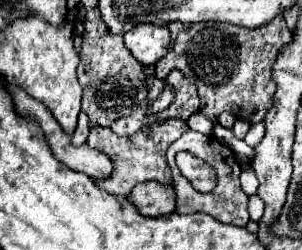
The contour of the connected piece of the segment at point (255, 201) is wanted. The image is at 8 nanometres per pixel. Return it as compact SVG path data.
M257 195L249 197L249 215L253 221L259 221L263 215L263 201Z

